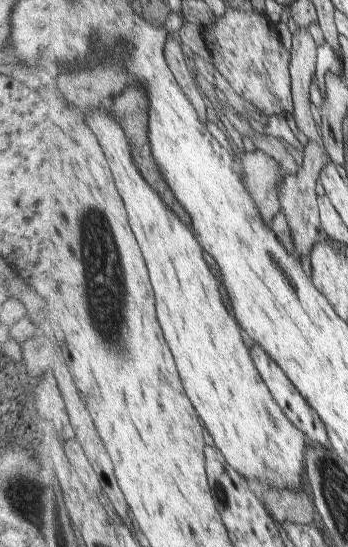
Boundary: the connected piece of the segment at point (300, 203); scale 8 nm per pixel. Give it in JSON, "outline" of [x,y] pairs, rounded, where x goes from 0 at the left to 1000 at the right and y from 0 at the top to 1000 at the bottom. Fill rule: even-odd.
{"outline":[[[891,258],[876,272],[874,300],[853,320],[816,316],[813,331],[802,338],[802,360],[813,377],[813,389],[836,413],[848,439],[851,470],[879,470],[897,464],[902,452],[922,441],[920,417],[928,417],[922,404],[922,384],[917,375],[908,338],[922,331],[928,311],[951,298],[934,265],[914,258]]]}

